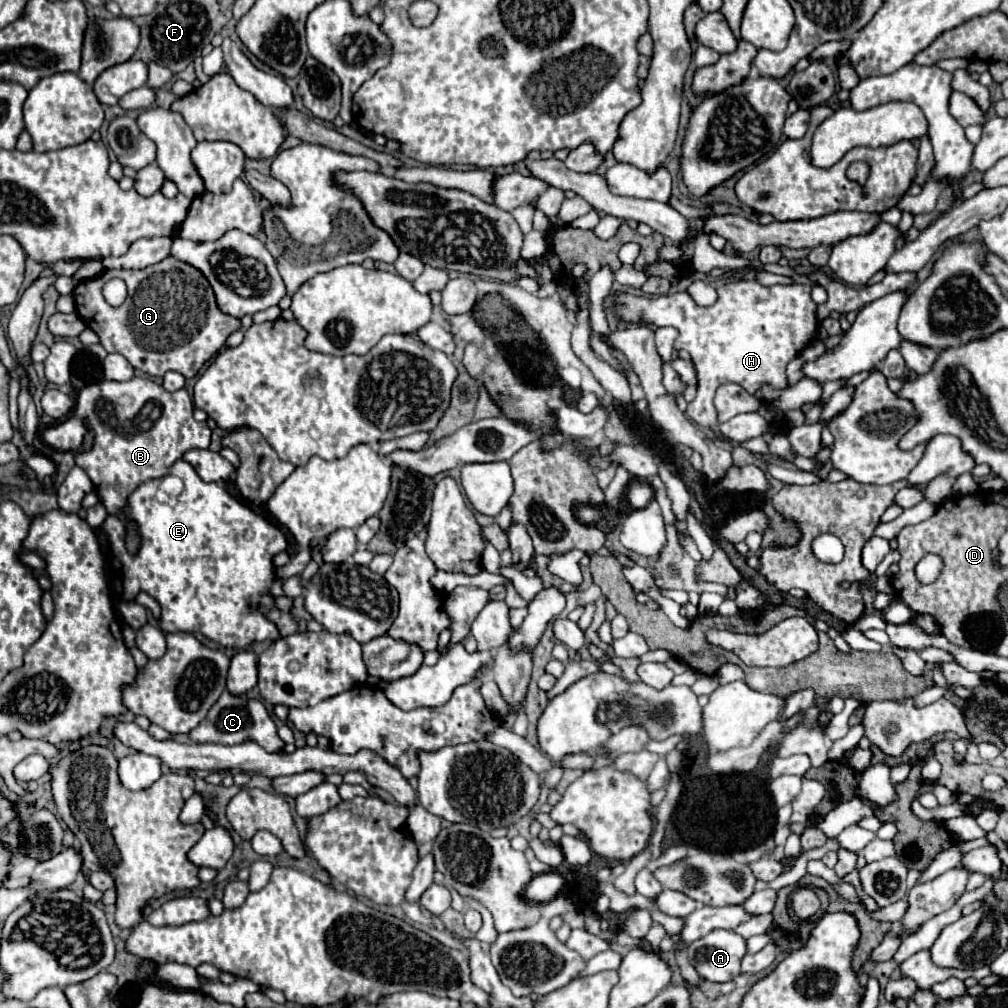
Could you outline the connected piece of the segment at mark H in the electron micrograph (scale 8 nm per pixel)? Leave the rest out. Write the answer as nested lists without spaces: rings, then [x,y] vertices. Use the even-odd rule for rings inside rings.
[[[737,280],[727,282],[717,288],[717,302],[709,308],[699,308],[687,292],[667,294],[661,298],[641,298],[631,294],[617,294],[617,310],[623,322],[635,324],[653,324],[653,326],[673,326],[679,330],[675,348],[683,348],[691,354],[693,366],[697,370],[697,398],[687,406],[687,416],[707,428],[717,428],[715,418],[717,412],[713,408],[715,390],[723,384],[739,384],[749,394],[757,394],[763,384],[773,388],[787,388],[787,364],[801,354],[809,344],[817,340],[817,304],[811,300],[811,286],[809,284],[791,284],[791,286],[763,286],[757,280]]]

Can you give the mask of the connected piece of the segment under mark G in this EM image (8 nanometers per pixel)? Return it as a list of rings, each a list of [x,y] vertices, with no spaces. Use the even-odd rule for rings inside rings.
[[[173,256],[145,270],[105,270],[99,278],[85,280],[75,288],[75,304],[77,314],[81,314],[83,322],[99,336],[107,352],[117,352],[125,356],[133,368],[159,378],[169,370],[193,378],[205,362],[217,356],[229,334],[241,328],[239,318],[219,310],[213,288],[203,272]],[[113,278],[121,278],[129,288],[129,296],[119,308],[109,306],[103,298],[103,286]],[[219,322],[227,326],[219,328]]]

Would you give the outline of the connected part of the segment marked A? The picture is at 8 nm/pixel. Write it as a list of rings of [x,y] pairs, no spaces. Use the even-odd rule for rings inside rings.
[[[713,930],[689,944],[689,962],[703,980],[731,982],[741,974],[747,942],[733,930]]]

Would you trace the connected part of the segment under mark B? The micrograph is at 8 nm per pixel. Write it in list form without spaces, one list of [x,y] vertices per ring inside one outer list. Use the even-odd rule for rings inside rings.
[[[137,376],[127,382],[103,380],[85,386],[77,396],[73,414],[57,426],[43,430],[43,440],[49,446],[75,450],[75,464],[87,472],[109,514],[119,514],[131,490],[145,480],[163,478],[185,452],[209,448],[209,438],[211,430],[205,422],[193,418],[193,400],[185,390],[167,392],[163,386]],[[85,422],[89,422],[93,432],[89,450],[81,450],[85,432],[77,432],[77,426]]]

